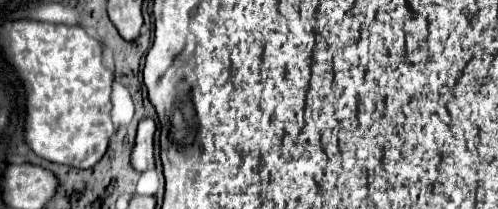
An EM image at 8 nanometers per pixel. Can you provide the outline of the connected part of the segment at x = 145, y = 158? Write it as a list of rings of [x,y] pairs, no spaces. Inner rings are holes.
[[[144,117],[138,125],[136,143],[132,149],[132,165],[136,171],[146,171],[154,167],[154,131],[156,131],[154,119]]]

